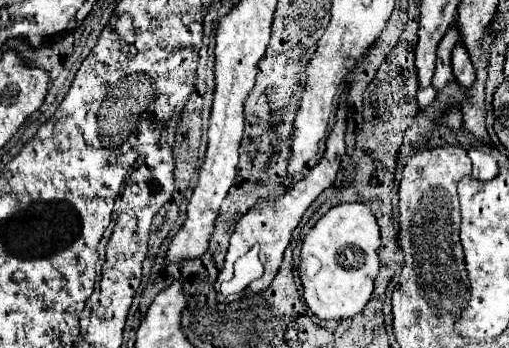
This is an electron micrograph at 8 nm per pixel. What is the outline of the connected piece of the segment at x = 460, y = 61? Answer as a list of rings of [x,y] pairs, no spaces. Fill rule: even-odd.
[[[456,46],[452,50],[452,72],[454,72],[454,78],[456,78],[456,82],[460,86],[464,86],[464,88],[472,88],[474,86],[476,70],[474,70],[472,60],[466,54],[464,46]]]

